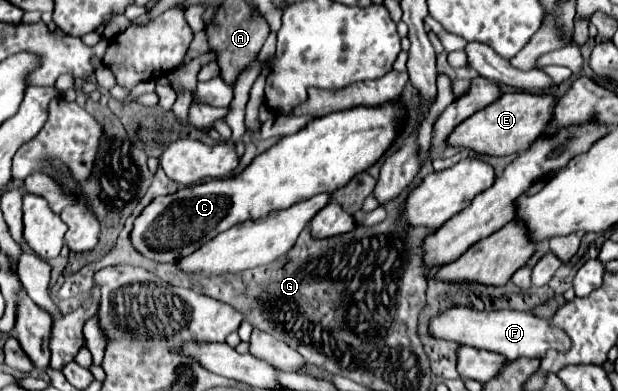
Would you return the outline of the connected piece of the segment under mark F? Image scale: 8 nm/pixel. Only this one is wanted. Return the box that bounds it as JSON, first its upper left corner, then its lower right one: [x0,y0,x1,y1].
[431,308,571,360]

